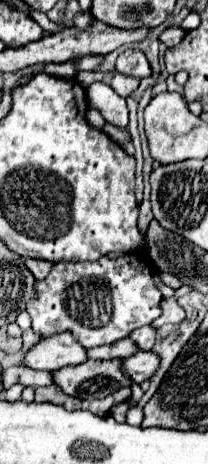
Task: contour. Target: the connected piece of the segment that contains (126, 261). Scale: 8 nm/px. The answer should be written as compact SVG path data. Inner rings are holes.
M141 248L139 252L123 254L119 258L101 256L95 262L59 262L59 264L53 264L49 276L35 282L35 298L27 302L27 312L31 314L33 330L41 338L61 334L61 332L71 332L73 338L83 348L93 348L93 346L113 344L121 338L127 338L135 328L151 324L155 318L161 316L163 294L153 280L153 274L157 272L155 264L145 254L147 254L145 248Z

